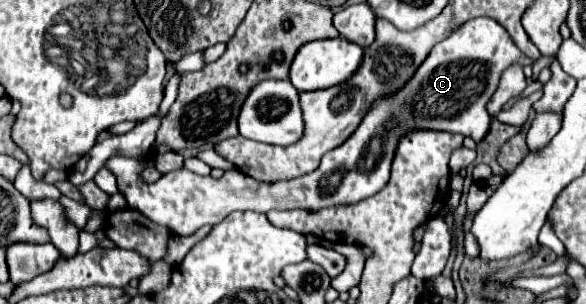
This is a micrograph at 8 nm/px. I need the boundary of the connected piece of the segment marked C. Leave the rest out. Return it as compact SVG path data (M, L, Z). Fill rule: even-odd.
M477 17L463 23L457 31L453 31L453 35L433 47L415 77L397 95L375 101L375 107L371 107L357 131L343 145L325 153L321 165L313 173L291 181L259 183L257 179L243 175L239 169L225 171L221 179L201 177L187 169L177 169L163 175L155 183L143 183L139 179L141 161L137 159L111 157L107 167L117 175L119 191L125 193L129 207L167 227L173 235L193 235L205 225L221 223L233 211L319 211L359 203L387 185L391 159L403 131L419 127L461 133L473 137L477 143L485 139L491 127L487 103L497 91L503 71L513 63L525 65L525 61L527 57L497 21Z

